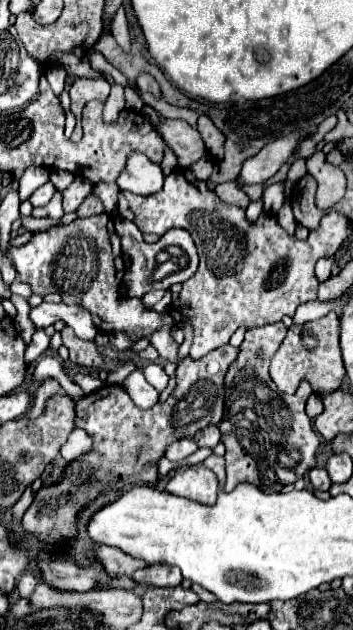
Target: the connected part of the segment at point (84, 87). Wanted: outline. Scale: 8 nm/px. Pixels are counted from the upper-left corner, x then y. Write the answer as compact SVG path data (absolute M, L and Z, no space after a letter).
M89 78L75 80L75 84L69 90L71 112L73 112L75 120L77 120L77 126L75 126L73 136L71 136L73 142L79 142L81 136L83 136L83 132L81 132L81 110L83 110L83 106L89 100L105 102L109 98L109 90L111 90L111 84L107 80L89 80Z

